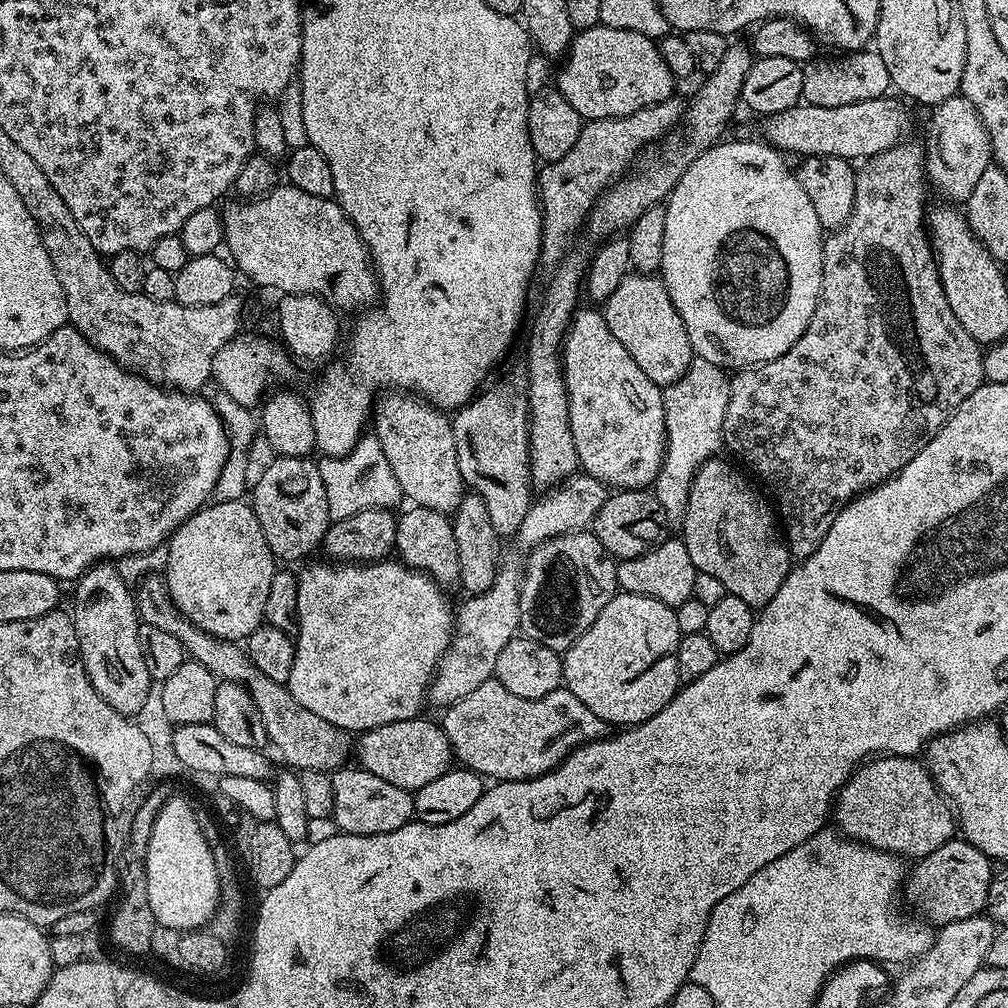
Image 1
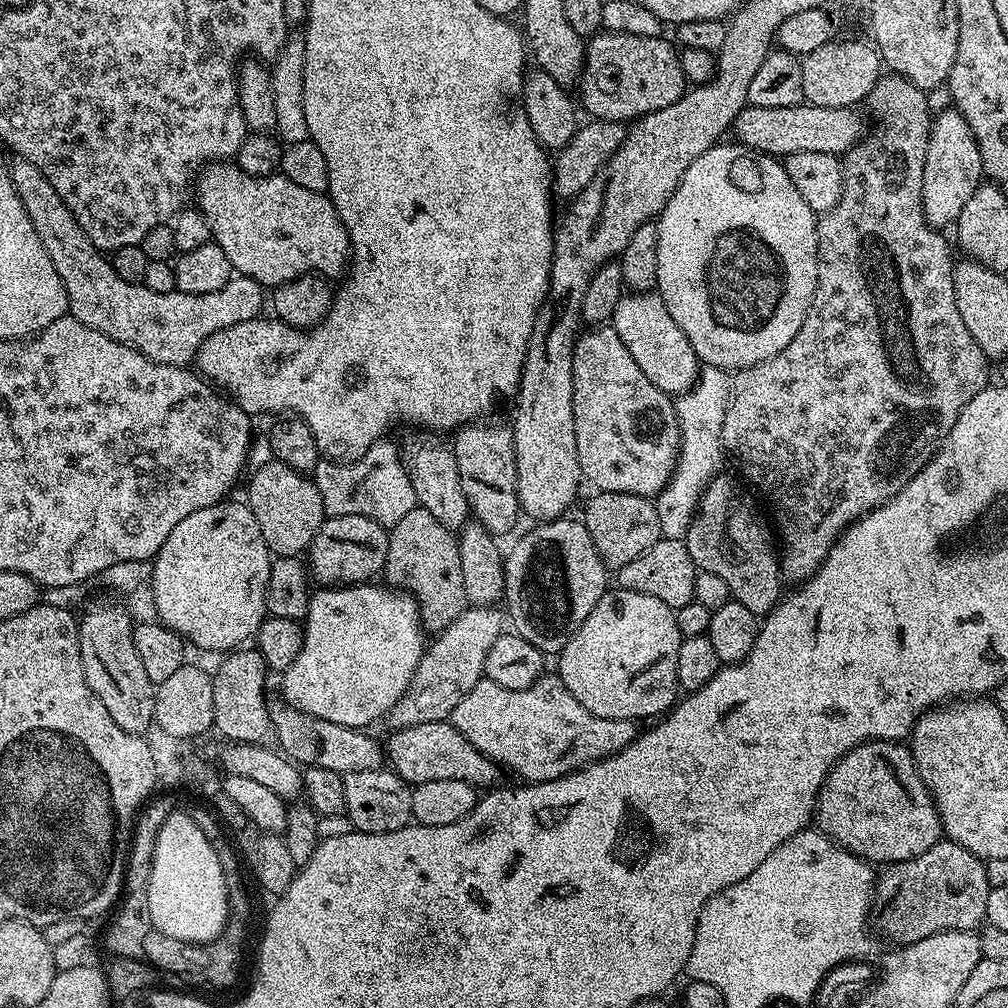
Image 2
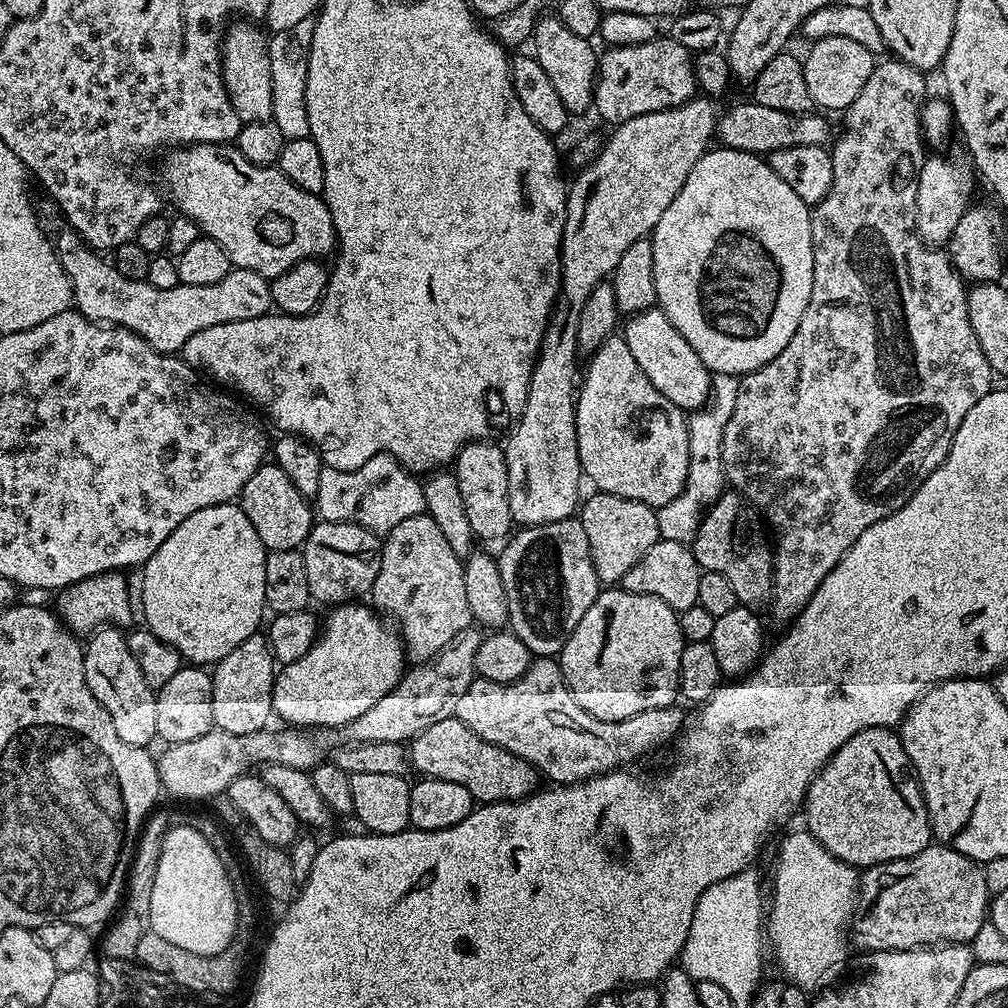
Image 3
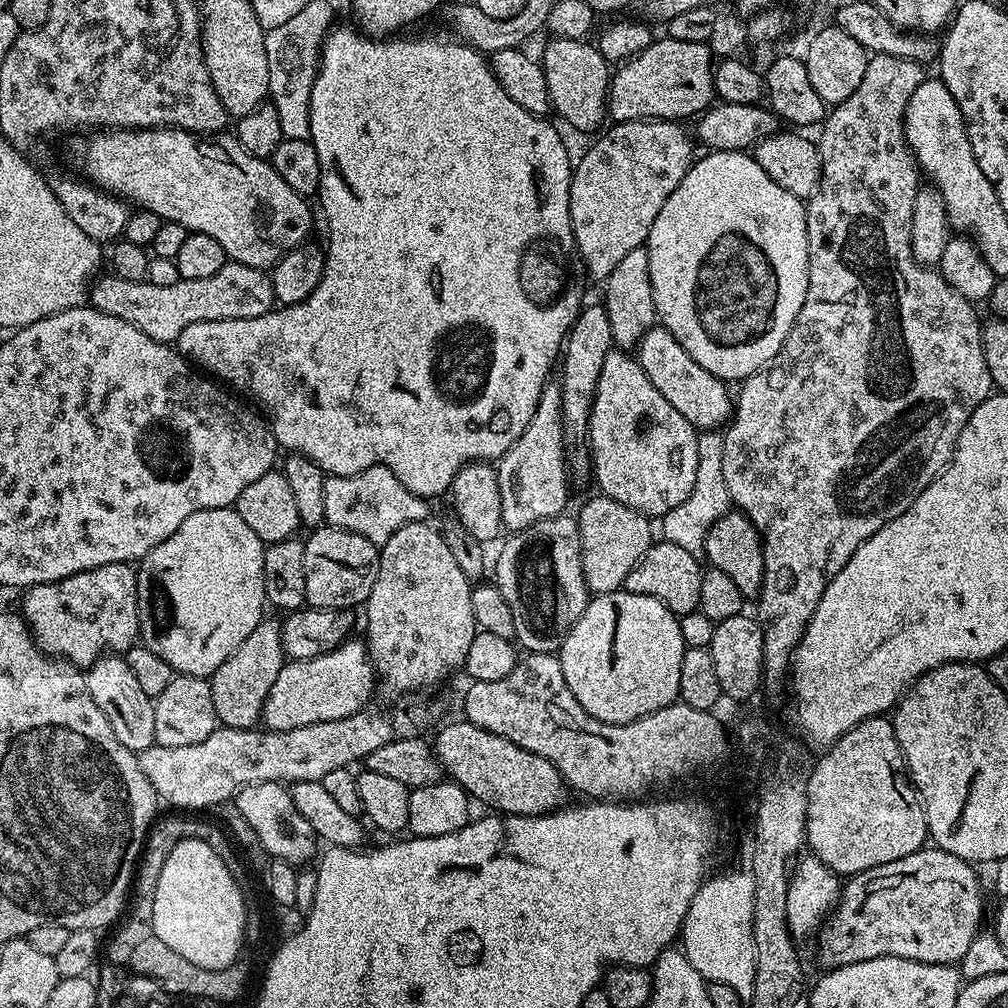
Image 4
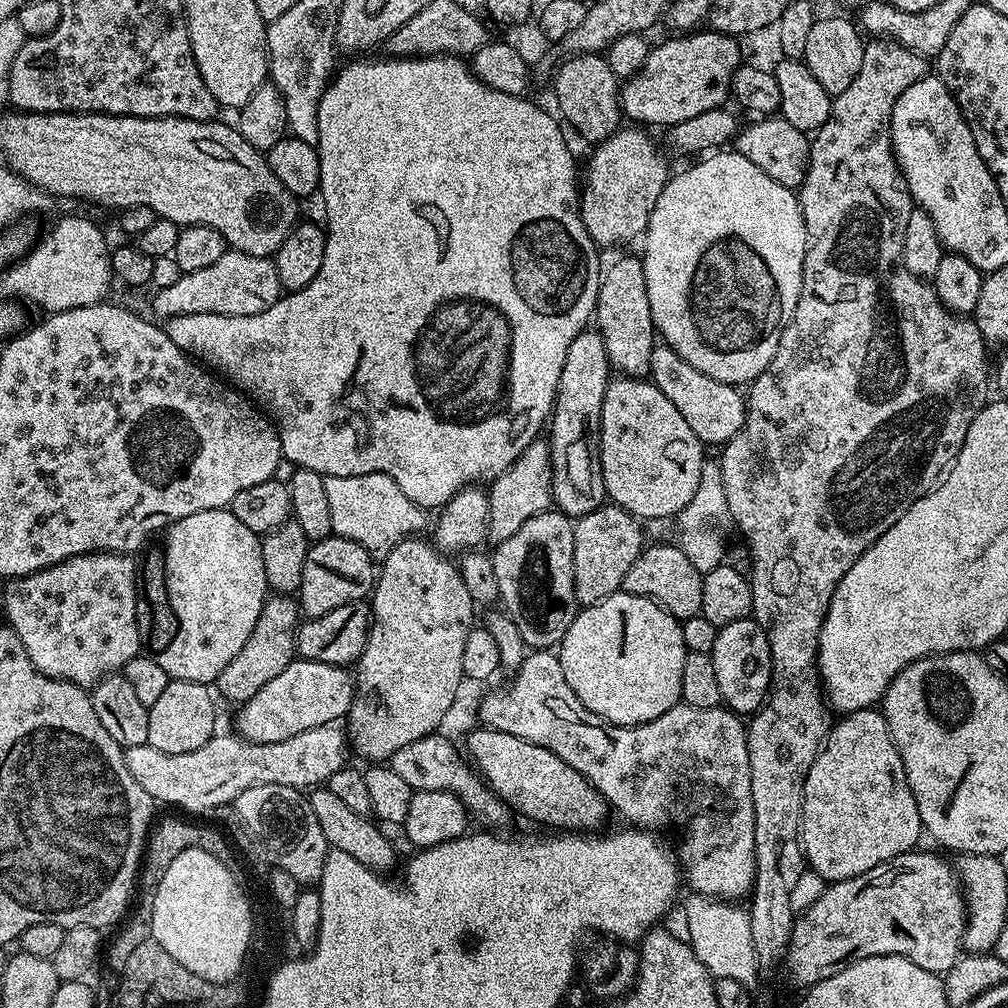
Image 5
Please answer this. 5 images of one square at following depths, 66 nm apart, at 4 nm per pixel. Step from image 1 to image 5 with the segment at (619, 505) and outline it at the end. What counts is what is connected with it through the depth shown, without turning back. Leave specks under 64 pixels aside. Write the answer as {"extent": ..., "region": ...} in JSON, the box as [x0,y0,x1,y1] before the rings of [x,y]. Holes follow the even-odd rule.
{"extent":[573,502,646,605],"region":[[[605,502],[594,509],[590,514],[579,517],[573,523],[574,530],[574,590],[576,599],[581,605],[597,604],[602,602],[610,594],[621,591],[624,579],[630,566],[640,557],[646,547],[641,521],[631,516],[625,508],[619,508],[617,504]]]}

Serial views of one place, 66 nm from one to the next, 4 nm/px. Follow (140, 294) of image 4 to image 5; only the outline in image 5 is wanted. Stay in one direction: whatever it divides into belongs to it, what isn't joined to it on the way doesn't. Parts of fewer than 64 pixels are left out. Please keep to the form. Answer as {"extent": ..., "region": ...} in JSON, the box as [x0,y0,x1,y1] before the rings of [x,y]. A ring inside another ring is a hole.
{"extent":[152,250,282,318],"region":[[[229,250],[222,254],[222,258],[218,258],[218,262],[204,267],[203,270],[183,273],[178,278],[178,282],[174,282],[174,286],[161,288],[155,295],[156,297],[152,300],[152,308],[161,318],[181,316],[182,314],[253,316],[254,314],[262,314],[262,310],[274,306],[274,302],[279,300],[282,295],[282,289],[280,287],[276,265],[269,257]]]}

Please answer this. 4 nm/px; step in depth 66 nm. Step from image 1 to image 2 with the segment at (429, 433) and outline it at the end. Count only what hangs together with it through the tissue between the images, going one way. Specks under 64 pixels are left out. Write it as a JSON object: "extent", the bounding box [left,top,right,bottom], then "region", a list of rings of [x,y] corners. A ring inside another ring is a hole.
{"extent":[402,434,470,534],"region":[[[420,434],[424,436],[408,436],[402,443],[402,459],[404,469],[408,471],[410,482],[414,486],[416,503],[419,507],[430,510],[442,526],[446,526],[453,534],[470,519],[470,509],[466,494],[462,494],[462,478],[458,478],[458,462],[455,451],[443,444],[443,439],[432,434]]]}

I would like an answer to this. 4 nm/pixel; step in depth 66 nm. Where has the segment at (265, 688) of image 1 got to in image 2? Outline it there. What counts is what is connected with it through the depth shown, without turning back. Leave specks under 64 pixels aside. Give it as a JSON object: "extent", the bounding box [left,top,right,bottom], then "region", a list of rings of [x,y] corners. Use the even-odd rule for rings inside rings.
{"extent":[268,698,385,774],"region":[[[283,698],[273,699],[269,703],[268,719],[274,736],[276,732],[275,743],[279,751],[297,765],[310,768],[322,766],[322,770],[334,770],[341,774],[354,770],[374,770],[385,767],[385,749],[381,741],[379,744],[374,737],[367,736],[369,734],[367,731],[314,718],[298,710]]]}

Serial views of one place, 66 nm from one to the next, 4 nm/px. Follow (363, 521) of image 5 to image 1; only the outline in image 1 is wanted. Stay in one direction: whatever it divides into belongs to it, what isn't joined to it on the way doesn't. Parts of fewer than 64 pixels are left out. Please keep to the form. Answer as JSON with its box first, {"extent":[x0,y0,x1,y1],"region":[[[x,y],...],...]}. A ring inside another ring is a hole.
{"extent":[319,434,402,521],"region":[[[375,434],[361,435],[360,440],[345,456],[324,456],[319,461],[322,474],[322,486],[326,486],[326,506],[328,517],[331,521],[352,517],[367,508],[395,509],[395,504],[402,500],[400,483],[394,478],[394,470],[390,468],[390,462],[386,460],[386,450],[382,450],[382,442],[378,442]]]}

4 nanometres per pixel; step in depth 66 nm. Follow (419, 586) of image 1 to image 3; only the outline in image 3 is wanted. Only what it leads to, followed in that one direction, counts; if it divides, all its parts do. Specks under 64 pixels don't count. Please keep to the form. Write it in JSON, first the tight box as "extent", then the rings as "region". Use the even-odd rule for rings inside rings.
{"extent":[272,603,406,730],"region":[[[367,603],[337,604],[329,612],[332,613],[328,621],[322,624],[322,635],[309,652],[302,654],[298,662],[283,665],[276,673],[272,687],[272,710],[277,717],[284,719],[285,725],[339,730],[345,724],[354,722],[354,718],[362,718],[362,714],[366,714],[372,706],[378,706],[378,702],[394,690],[406,671],[406,653],[399,635],[391,627],[388,629],[383,624],[385,621]]]}

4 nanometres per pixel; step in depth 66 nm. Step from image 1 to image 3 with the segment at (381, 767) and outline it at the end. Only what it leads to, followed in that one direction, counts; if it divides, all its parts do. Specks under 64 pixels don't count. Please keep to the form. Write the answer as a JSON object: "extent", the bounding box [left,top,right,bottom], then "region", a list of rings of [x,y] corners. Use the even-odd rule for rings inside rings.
{"extent":[410,715,538,804],"region":[[[455,715],[442,718],[442,722],[434,722],[434,726],[422,730],[422,734],[418,734],[410,741],[410,764],[415,771],[416,768],[420,771],[421,777],[458,782],[458,786],[466,786],[473,801],[480,804],[496,804],[500,800],[520,800],[524,796],[532,795],[538,788],[536,784],[538,773],[535,768],[530,767],[522,758],[510,754],[510,750],[502,750],[502,746],[494,746],[478,738],[478,734],[474,734],[474,730],[470,730],[470,726],[463,724]]]}

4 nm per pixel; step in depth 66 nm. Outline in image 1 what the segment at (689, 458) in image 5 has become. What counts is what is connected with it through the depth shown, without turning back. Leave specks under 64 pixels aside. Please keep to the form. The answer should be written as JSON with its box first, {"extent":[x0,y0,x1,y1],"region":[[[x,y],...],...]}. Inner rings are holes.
{"extent":[562,307,667,489],"region":[[[581,307],[572,318],[562,349],[564,381],[570,410],[570,434],[574,434],[574,450],[580,459],[583,475],[593,476],[609,489],[647,489],[656,479],[663,464],[667,446],[664,393],[661,385],[655,384],[630,358],[626,346],[610,334],[603,311]]]}

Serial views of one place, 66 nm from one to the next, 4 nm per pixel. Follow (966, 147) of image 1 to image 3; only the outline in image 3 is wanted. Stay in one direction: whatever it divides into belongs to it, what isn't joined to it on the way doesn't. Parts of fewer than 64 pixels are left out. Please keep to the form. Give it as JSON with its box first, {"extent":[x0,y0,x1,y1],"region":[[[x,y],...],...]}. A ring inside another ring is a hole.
{"extent":[916,154,974,246],"region":[[[932,154],[925,159],[922,170],[918,174],[918,198],[916,199],[916,233],[921,240],[929,246],[947,245],[949,238],[958,227],[958,218],[970,207],[970,192],[972,190],[972,176],[974,180],[974,168],[967,159],[959,160],[956,156],[940,156],[944,154]]]}

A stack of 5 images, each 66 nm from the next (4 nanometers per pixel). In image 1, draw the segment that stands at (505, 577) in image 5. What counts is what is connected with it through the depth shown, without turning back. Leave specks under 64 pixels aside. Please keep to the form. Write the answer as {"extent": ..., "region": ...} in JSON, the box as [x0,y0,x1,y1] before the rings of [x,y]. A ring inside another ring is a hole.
{"extent":[520,530,617,654],"region":[[[591,530],[564,532],[560,536],[552,536],[531,549],[527,556],[522,564],[520,578],[520,632],[534,642],[542,642],[542,646],[550,646],[554,651],[563,654],[591,626],[594,618],[602,614],[602,606],[606,606],[606,602],[610,602],[610,598],[616,595],[617,561],[609,556],[602,542],[598,542]]]}

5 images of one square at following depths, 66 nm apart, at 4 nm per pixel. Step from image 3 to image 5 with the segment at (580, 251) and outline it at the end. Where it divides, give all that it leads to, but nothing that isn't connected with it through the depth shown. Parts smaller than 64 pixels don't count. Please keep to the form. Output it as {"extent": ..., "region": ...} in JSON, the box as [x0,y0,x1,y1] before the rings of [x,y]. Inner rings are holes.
{"extent":[487,126,670,546],"region":[[[627,126],[621,127],[618,131],[614,133],[610,138],[603,140],[598,145],[595,145],[591,149],[592,157],[588,160],[588,173],[583,173],[582,176],[582,191],[580,192],[580,217],[582,218],[582,222],[586,226],[586,230],[590,234],[590,238],[596,245],[598,245],[601,249],[604,248],[612,248],[615,244],[620,244],[623,240],[632,240],[635,238],[643,237],[644,233],[648,230],[648,223],[650,222],[650,214],[654,210],[654,206],[658,202],[658,194],[662,194],[662,190],[668,184],[670,179],[670,171],[668,172],[668,160],[664,157],[665,149],[655,144],[654,141],[651,140],[650,137],[647,136],[647,131],[641,130],[636,126],[628,126],[632,128],[627,128]],[[538,438],[516,459],[501,476],[491,481],[488,493],[488,538],[487,543],[495,546],[506,542],[510,534],[518,534],[522,522],[534,518],[538,514],[549,511],[553,507],[552,502],[552,450],[549,441]]]}

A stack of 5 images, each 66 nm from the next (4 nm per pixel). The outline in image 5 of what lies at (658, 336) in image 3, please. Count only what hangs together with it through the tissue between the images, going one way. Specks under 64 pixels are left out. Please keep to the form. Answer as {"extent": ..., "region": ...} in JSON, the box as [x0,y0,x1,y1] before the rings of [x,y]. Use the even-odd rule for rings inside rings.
{"extent":[648,346,748,446],"region":[[[667,346],[653,347],[648,370],[652,383],[658,386],[658,390],[662,390],[662,394],[666,394],[666,398],[670,398],[670,402],[674,402],[678,414],[682,414],[682,418],[686,418],[690,430],[694,430],[694,434],[705,445],[723,446],[727,444],[730,438],[734,438],[734,434],[738,434],[738,430],[742,430],[748,410],[745,397],[741,393],[739,396],[736,393],[739,391],[733,385],[718,382],[714,378],[702,374],[702,370],[694,370],[694,366],[682,362],[682,358],[678,358],[678,354],[674,354],[674,350]]]}

